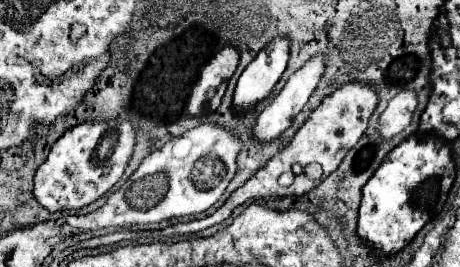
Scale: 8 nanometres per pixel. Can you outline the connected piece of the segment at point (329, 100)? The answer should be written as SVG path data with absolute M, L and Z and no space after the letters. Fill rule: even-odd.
M350 81L350 83L342 85L332 95L324 97L324 101L310 113L310 117L304 121L304 125L296 131L292 141L280 153L276 153L274 159L270 159L254 177L250 177L250 181L246 181L246 185L240 187L240 191L246 191L246 199L268 197L268 195L304 195L306 191L316 187L328 173L332 173L342 163L346 153L358 143L358 139L364 135L364 131L368 127L368 119L370 119L372 111L376 109L378 101L380 101L378 91L372 85L358 83L358 81ZM296 165L300 165L302 171L296 173L296 179L290 187L282 187L278 183L278 177L286 171L292 171ZM306 165L319 167L319 179L310 179L304 173Z

